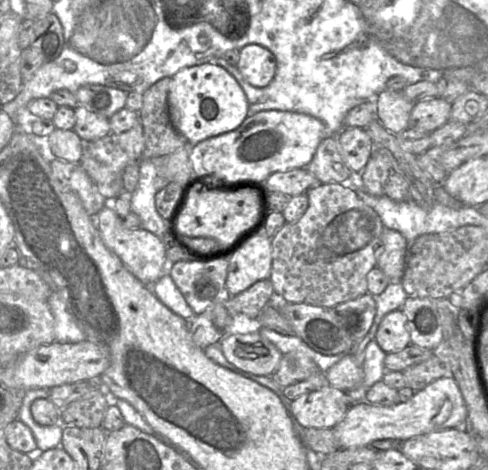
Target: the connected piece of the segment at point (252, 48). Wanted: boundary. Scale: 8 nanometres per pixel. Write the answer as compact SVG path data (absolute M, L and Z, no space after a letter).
M248 44L240 49L240 58L235 66L248 84L263 88L273 81L277 62L274 54L264 46Z

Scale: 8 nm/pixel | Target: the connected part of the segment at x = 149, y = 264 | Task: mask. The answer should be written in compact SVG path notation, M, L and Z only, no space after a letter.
M104 206L92 218L105 246L116 254L126 268L142 283L151 286L166 273L168 262L161 238L141 227L135 229L125 228L122 225L122 218L109 207Z

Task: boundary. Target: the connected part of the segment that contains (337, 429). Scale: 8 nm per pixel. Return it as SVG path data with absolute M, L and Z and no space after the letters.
M453 377L438 378L406 402L391 406L379 406L366 401L355 402L349 407L344 419L332 429L340 448L371 446L382 439L405 441L434 430L464 428L467 407L460 388Z

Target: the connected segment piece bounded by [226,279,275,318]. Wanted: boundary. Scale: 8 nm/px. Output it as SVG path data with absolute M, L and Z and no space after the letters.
M269 279L260 280L243 292L231 296L226 303L234 313L255 318L268 304L274 293L273 285Z

